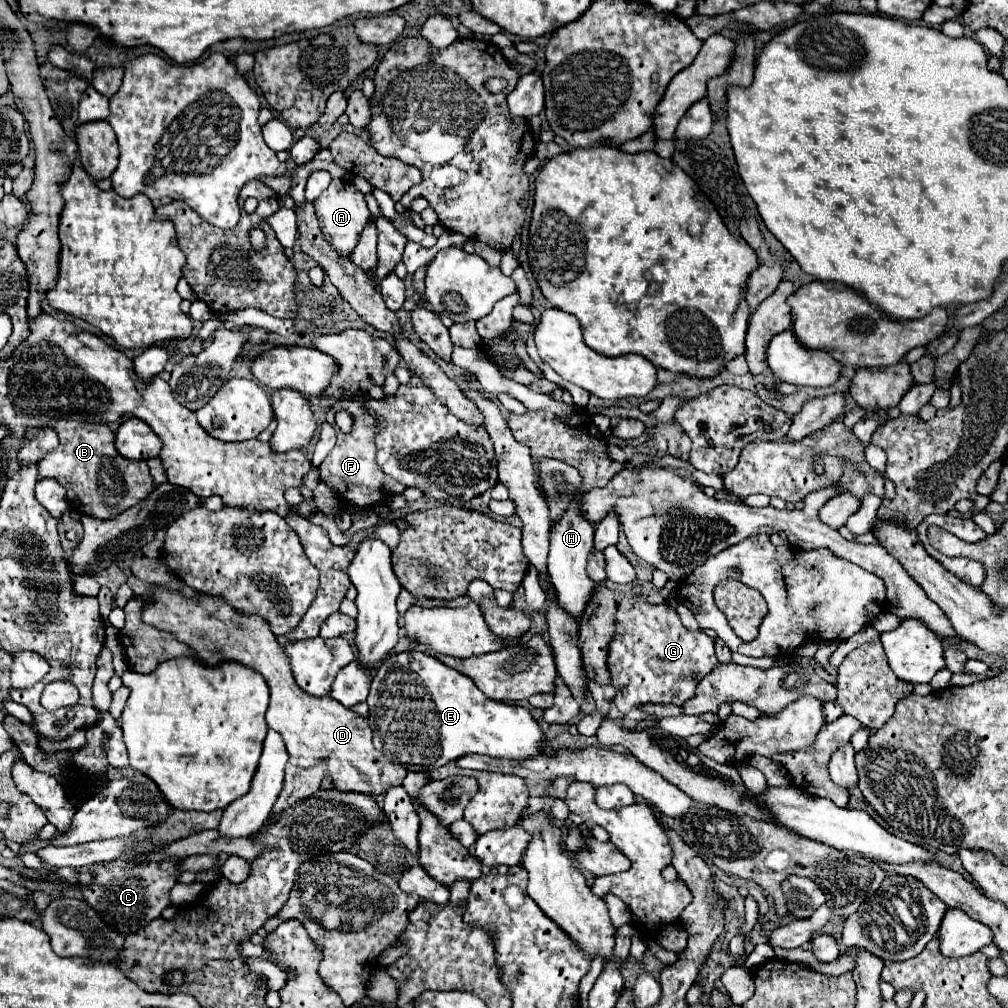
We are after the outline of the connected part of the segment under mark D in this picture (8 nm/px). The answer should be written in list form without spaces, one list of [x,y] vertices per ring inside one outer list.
[[[155,587],[153,597],[145,599],[141,619],[159,631],[175,635],[181,643],[187,643],[209,665],[219,663],[221,659],[233,659],[259,671],[271,689],[267,725],[283,737],[293,765],[313,767],[319,759],[329,759],[327,775],[339,791],[379,795],[389,787],[403,783],[407,769],[391,763],[373,747],[371,727],[365,717],[353,713],[331,697],[311,697],[297,687],[287,655],[259,615],[243,615],[217,595],[197,593],[197,599],[193,599],[183,597],[181,591]]]

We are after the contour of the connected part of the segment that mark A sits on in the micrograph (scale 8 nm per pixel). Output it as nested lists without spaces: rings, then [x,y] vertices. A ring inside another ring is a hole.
[[[333,179],[331,185],[323,191],[323,195],[313,203],[317,211],[317,219],[321,225],[321,231],[325,233],[327,241],[343,255],[351,255],[355,245],[359,243],[359,235],[365,227],[365,223],[371,219],[371,211],[365,205],[365,195],[357,191],[357,187],[343,179]]]

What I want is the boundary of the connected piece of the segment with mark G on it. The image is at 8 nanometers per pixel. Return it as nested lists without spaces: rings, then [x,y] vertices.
[[[625,595],[619,601],[617,609],[617,631],[609,645],[609,657],[607,665],[611,671],[611,683],[623,687],[621,693],[615,695],[617,709],[625,715],[633,705],[639,703],[673,703],[683,705],[687,699],[695,695],[695,687],[703,679],[703,675],[709,675],[715,665],[719,663],[715,657],[715,641],[705,631],[689,631],[681,625],[679,615],[665,603],[651,605],[645,597],[631,597]]]

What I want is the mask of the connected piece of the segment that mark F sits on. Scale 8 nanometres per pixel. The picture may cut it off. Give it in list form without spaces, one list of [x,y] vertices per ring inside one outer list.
[[[347,407],[347,413],[353,415],[355,429],[351,433],[337,431],[337,445],[325,457],[325,461],[319,465],[321,481],[325,481],[341,499],[345,499],[353,505],[359,505],[359,507],[371,507],[375,503],[389,501],[395,493],[401,493],[405,489],[405,485],[397,483],[389,475],[383,475],[383,471],[377,467],[375,443],[373,443],[375,427],[371,427],[373,421],[365,421],[365,413],[359,409]]]

